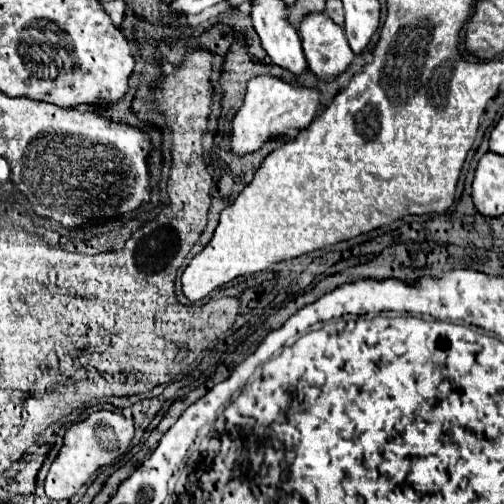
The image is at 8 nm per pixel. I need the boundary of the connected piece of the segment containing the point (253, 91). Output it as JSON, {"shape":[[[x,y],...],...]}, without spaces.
{"shape":[[[272,74],[254,76],[248,82],[244,106],[234,116],[232,150],[242,156],[246,152],[258,150],[268,138],[290,136],[290,134],[294,134],[294,132],[290,132],[292,128],[296,128],[296,130],[306,128],[320,108],[320,98],[322,98],[322,92],[314,86],[302,86],[296,82],[292,84],[292,82],[286,82]]]}

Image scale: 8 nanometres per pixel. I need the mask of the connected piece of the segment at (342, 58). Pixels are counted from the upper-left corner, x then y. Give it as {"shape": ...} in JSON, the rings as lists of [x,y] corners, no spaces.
{"shape":[[[310,12],[302,18],[300,38],[308,66],[324,80],[332,80],[344,72],[354,58],[344,28],[324,12]]]}

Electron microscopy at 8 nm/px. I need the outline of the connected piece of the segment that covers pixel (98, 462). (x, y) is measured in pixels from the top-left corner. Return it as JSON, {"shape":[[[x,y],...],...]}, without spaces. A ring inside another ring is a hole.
{"shape":[[[110,410],[92,412],[86,420],[72,424],[66,430],[64,444],[48,470],[48,476],[44,482],[46,496],[52,500],[72,498],[100,466],[110,464],[114,458],[118,458],[126,452],[132,436],[134,436],[132,420],[124,418],[118,412],[110,412]]]}

